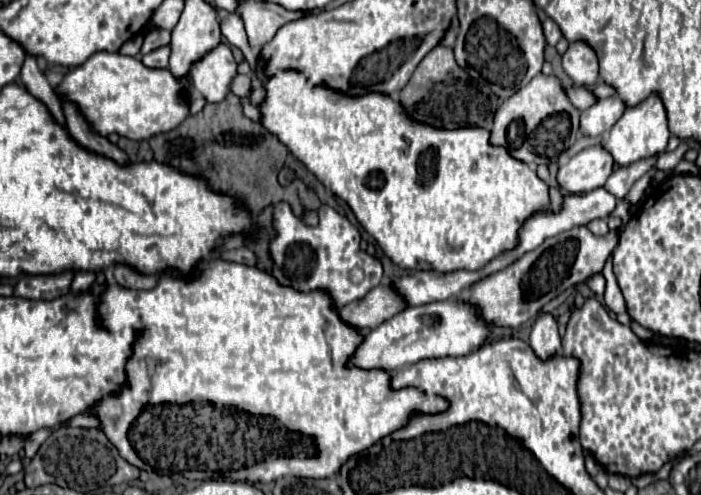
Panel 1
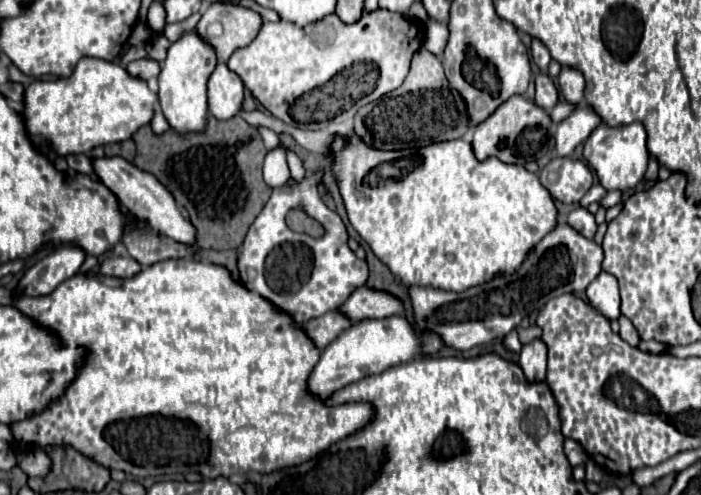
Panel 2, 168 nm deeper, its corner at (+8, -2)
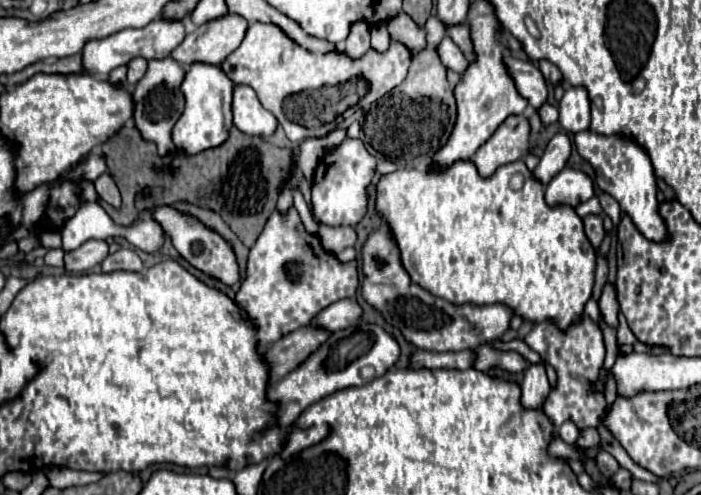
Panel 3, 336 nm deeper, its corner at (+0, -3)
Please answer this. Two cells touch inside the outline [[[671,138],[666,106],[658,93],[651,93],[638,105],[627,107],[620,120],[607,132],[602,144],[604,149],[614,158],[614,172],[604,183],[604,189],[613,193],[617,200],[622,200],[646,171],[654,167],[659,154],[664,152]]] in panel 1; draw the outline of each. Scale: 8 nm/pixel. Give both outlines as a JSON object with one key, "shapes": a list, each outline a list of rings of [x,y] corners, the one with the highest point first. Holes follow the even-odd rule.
{"shapes":[[[[651,93],[638,105],[627,107],[620,120],[607,132],[602,144],[604,149],[614,158],[615,166],[630,165],[634,161],[661,154],[671,138],[666,106],[658,93]]],[[[659,154],[651,155],[630,163],[625,166],[615,166],[614,172],[604,183],[604,189],[609,193],[613,193],[617,200],[622,200],[630,191],[634,182],[636,182],[646,171],[654,167]]]]}

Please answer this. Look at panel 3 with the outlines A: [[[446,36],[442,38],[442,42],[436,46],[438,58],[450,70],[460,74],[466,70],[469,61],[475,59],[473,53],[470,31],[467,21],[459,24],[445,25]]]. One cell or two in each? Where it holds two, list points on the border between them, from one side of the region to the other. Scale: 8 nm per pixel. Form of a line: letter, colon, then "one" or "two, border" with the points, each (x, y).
A: two, border (446, 35), (458, 47), (469, 60)

